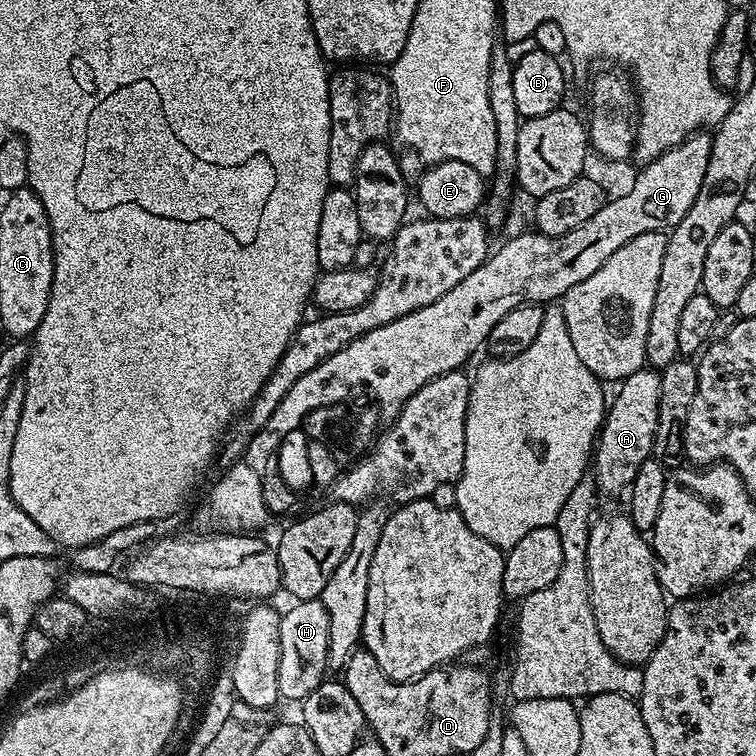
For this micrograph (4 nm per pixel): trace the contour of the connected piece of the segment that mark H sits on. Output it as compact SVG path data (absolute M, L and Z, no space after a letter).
M319 598L298 600L280 618L280 653L278 654L278 690L286 701L303 702L329 675L330 614Z

